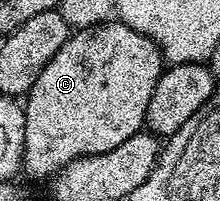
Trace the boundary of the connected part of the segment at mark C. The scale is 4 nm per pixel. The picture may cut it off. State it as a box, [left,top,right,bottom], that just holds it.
[24,21,163,180]

